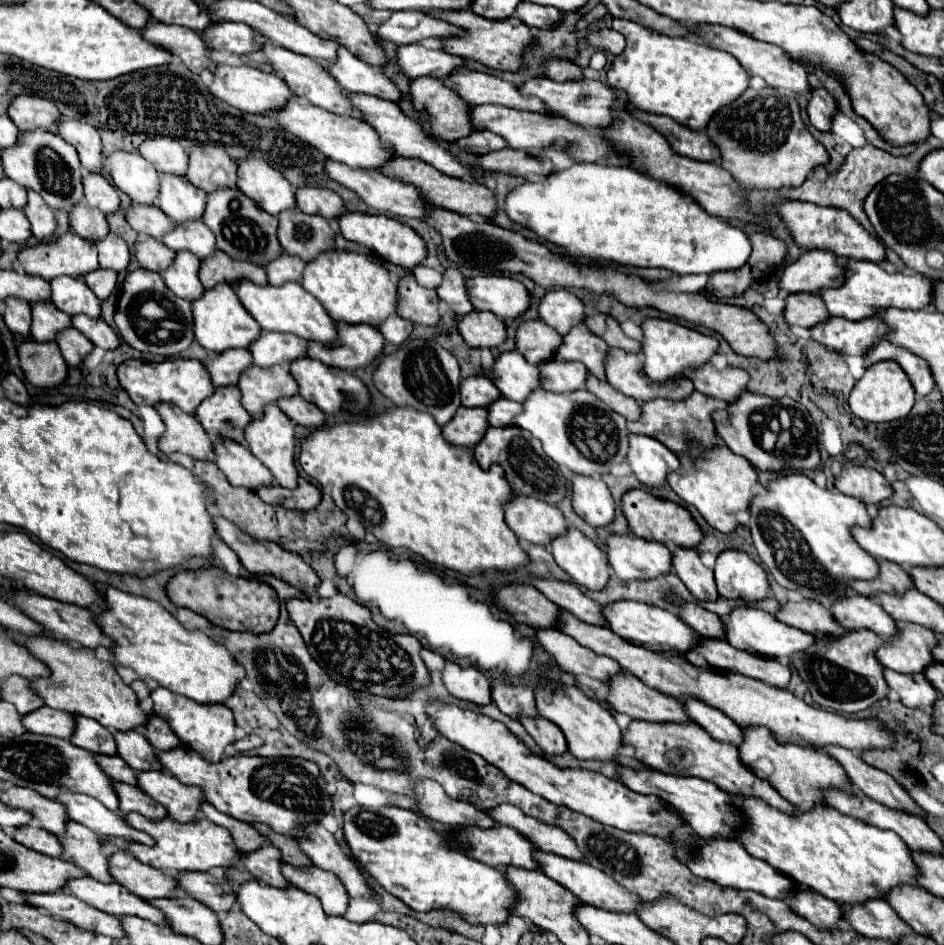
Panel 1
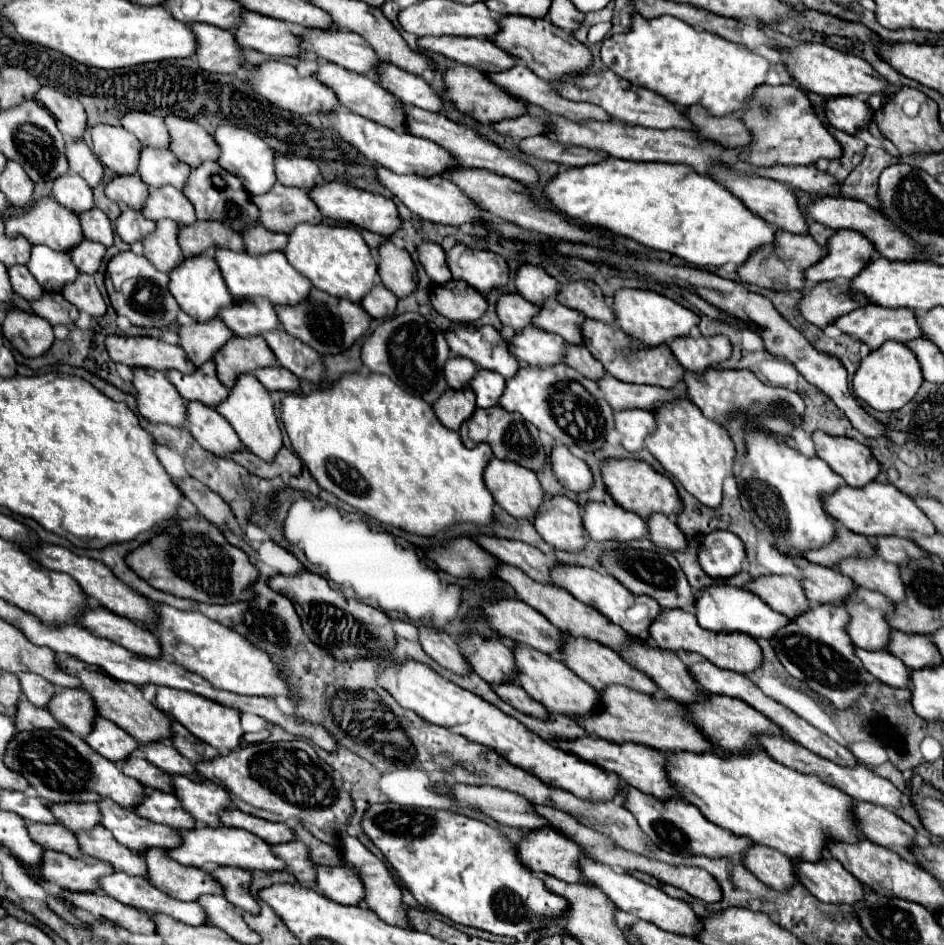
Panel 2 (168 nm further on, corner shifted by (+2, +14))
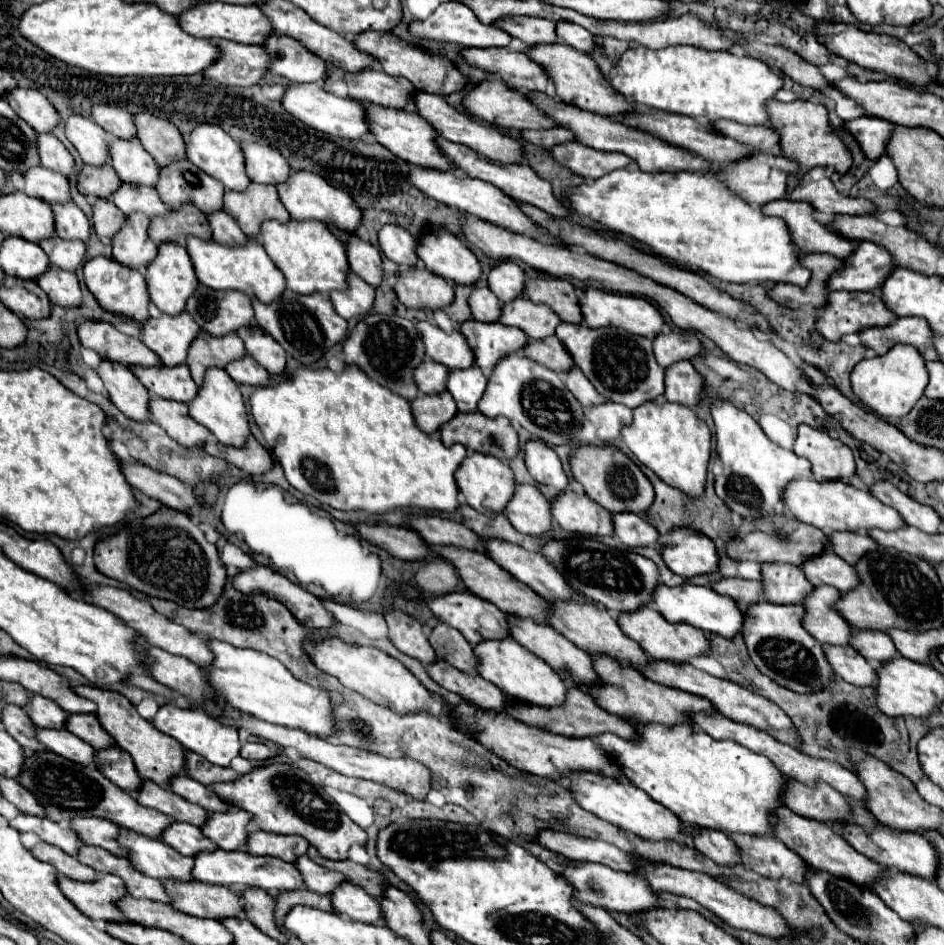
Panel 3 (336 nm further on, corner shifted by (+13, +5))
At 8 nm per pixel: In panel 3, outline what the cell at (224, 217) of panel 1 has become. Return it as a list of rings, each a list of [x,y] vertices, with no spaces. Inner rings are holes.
[[[187,159],[161,167],[161,177],[155,189],[161,201],[171,209],[177,209],[181,203],[193,203],[203,213],[219,211],[225,191],[217,179],[201,173],[201,169]]]

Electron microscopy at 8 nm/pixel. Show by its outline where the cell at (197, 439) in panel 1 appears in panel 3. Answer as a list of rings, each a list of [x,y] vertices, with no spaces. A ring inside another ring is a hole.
[[[101,361],[97,367],[97,375],[101,377],[111,403],[127,417],[145,421],[149,419],[149,391],[141,385],[141,381],[121,363]]]

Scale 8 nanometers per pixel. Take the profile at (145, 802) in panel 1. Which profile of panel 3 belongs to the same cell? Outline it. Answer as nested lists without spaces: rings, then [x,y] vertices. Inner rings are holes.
[[[173,821],[165,831],[163,831],[163,841],[171,845],[175,851],[181,855],[197,855],[201,851],[215,851],[217,845],[209,841],[199,827],[189,825],[189,823],[179,823]]]

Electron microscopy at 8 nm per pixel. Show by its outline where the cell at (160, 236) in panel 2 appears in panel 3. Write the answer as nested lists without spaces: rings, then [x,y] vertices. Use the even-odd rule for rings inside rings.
[[[131,213],[129,217],[125,217],[123,229],[117,231],[111,243],[115,261],[127,267],[149,265],[153,253],[157,253],[157,245],[149,239],[147,225],[149,225],[149,217],[145,217],[143,213]]]

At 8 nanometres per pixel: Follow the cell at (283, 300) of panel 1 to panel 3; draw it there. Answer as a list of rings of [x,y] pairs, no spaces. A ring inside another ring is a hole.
[[[187,237],[185,249],[191,257],[197,279],[211,289],[237,289],[247,295],[255,295],[263,303],[271,303],[285,289],[285,277],[275,267],[275,263],[267,257],[259,237],[249,237],[241,247],[227,247],[215,241],[203,241],[199,237]]]

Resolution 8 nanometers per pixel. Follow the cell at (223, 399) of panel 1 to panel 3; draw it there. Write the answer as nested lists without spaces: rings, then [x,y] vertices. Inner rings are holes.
[[[177,365],[177,367],[129,367],[133,375],[147,387],[151,395],[163,397],[163,399],[173,399],[173,401],[191,401],[197,395],[197,385],[191,379],[191,373],[187,365]]]

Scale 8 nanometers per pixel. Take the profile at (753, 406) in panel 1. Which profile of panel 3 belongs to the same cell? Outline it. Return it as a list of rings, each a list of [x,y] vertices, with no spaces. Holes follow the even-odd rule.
[[[681,361],[673,365],[673,369],[665,369],[665,399],[673,403],[681,403],[693,407],[703,391],[703,379],[693,369],[689,361]]]

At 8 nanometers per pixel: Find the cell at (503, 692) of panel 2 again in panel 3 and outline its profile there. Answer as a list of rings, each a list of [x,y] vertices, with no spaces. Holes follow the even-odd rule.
[[[441,659],[425,665],[425,669],[435,683],[443,685],[447,691],[461,695],[463,699],[467,699],[483,709],[491,709],[491,711],[505,709],[505,695],[493,683],[485,681],[481,675],[463,673]]]

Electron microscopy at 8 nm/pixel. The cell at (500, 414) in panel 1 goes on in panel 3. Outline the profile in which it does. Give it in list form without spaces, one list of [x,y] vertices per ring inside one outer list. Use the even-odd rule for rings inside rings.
[[[475,365],[469,369],[451,369],[445,385],[459,411],[477,411],[477,401],[485,393],[487,377]]]

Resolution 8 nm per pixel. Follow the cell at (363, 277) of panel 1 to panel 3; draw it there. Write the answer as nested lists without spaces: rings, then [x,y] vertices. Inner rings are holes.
[[[275,219],[263,221],[263,229],[259,233],[259,239],[273,259],[273,263],[281,269],[285,275],[285,283],[291,291],[309,295],[309,293],[331,293],[331,291],[343,291],[345,289],[345,277],[349,273],[347,253],[343,243],[327,229],[325,223],[317,219],[309,221],[287,221],[279,223]]]

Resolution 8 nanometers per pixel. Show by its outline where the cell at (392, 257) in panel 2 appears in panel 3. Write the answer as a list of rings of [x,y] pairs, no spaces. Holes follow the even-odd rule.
[[[355,233],[347,239],[347,261],[349,269],[365,279],[369,285],[381,283],[381,255],[369,241],[363,241]]]

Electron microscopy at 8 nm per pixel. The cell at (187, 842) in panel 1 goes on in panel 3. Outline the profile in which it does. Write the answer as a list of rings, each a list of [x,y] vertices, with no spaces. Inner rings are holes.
[[[217,849],[213,853],[199,853],[195,855],[195,867],[193,875],[197,881],[213,883],[213,885],[239,885],[239,887],[259,887],[269,893],[279,891],[295,891],[303,889],[303,877],[301,871],[287,861],[281,861],[277,857],[257,857],[247,851],[223,851]]]

